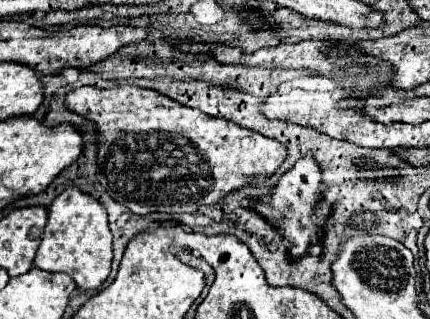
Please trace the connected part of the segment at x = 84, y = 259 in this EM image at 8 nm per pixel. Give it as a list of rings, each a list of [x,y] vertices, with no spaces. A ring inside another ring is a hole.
[[[68,187],[48,207],[48,223],[42,243],[36,251],[34,265],[44,271],[68,273],[76,281],[76,285],[86,291],[96,289],[106,281],[110,273],[110,263],[112,233],[108,229],[108,215],[104,207],[92,195],[86,195],[76,187]]]

